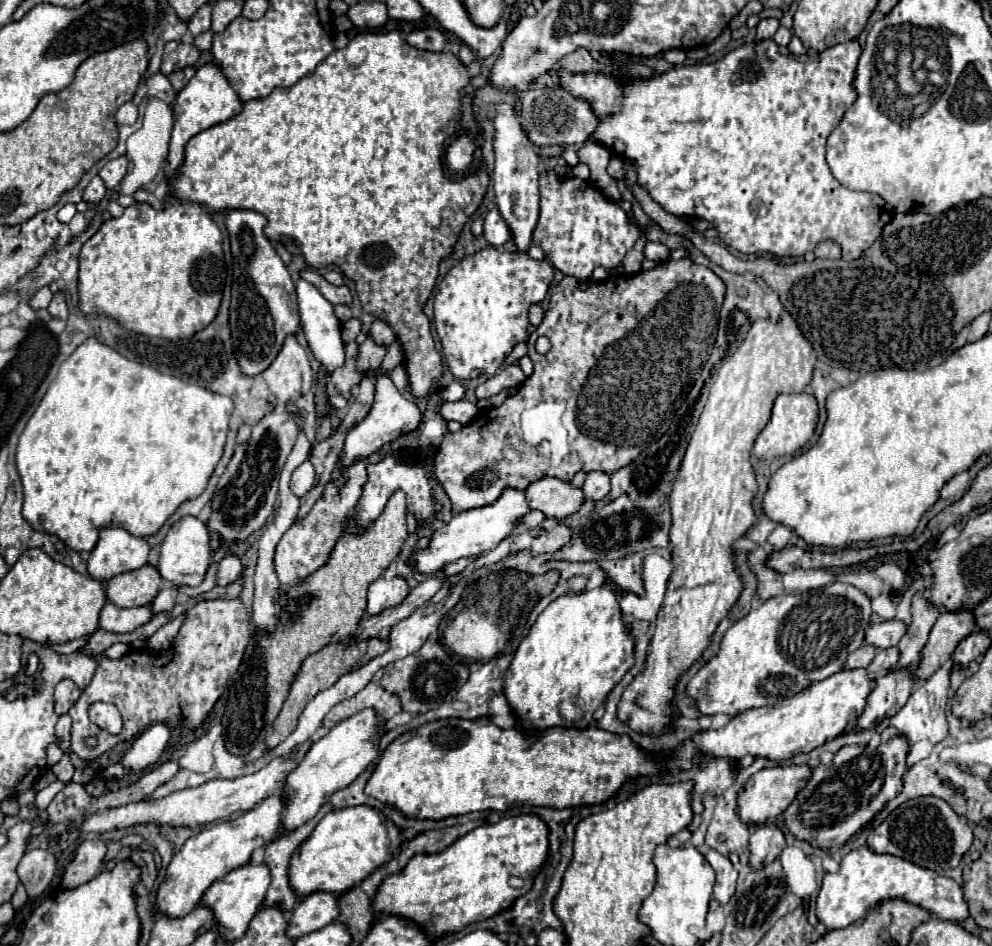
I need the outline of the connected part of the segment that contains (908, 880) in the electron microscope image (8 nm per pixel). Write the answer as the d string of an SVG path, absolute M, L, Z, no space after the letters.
M866 846L848 852L840 862L838 872L824 874L822 888L816 898L816 916L828 930L846 928L862 918L868 908L886 898L902 898L956 924L962 924L968 918L968 904L962 896L962 888L952 878L938 876L932 870L924 870L890 854L874 854Z

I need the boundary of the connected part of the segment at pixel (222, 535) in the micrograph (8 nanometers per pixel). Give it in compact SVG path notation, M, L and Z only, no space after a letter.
M274 410L252 428L252 438L248 442L236 446L234 456L212 496L212 516L206 524L212 538L242 542L248 540L250 534L266 528L276 510L280 472L296 442L298 432L298 420L292 414Z

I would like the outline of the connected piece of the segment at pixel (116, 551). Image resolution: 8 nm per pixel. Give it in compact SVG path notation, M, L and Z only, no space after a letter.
M124 528L100 530L100 540L88 558L88 572L96 580L110 580L148 564L152 546Z

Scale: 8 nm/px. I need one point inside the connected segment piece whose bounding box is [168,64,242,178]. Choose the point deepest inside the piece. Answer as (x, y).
(208, 99)

